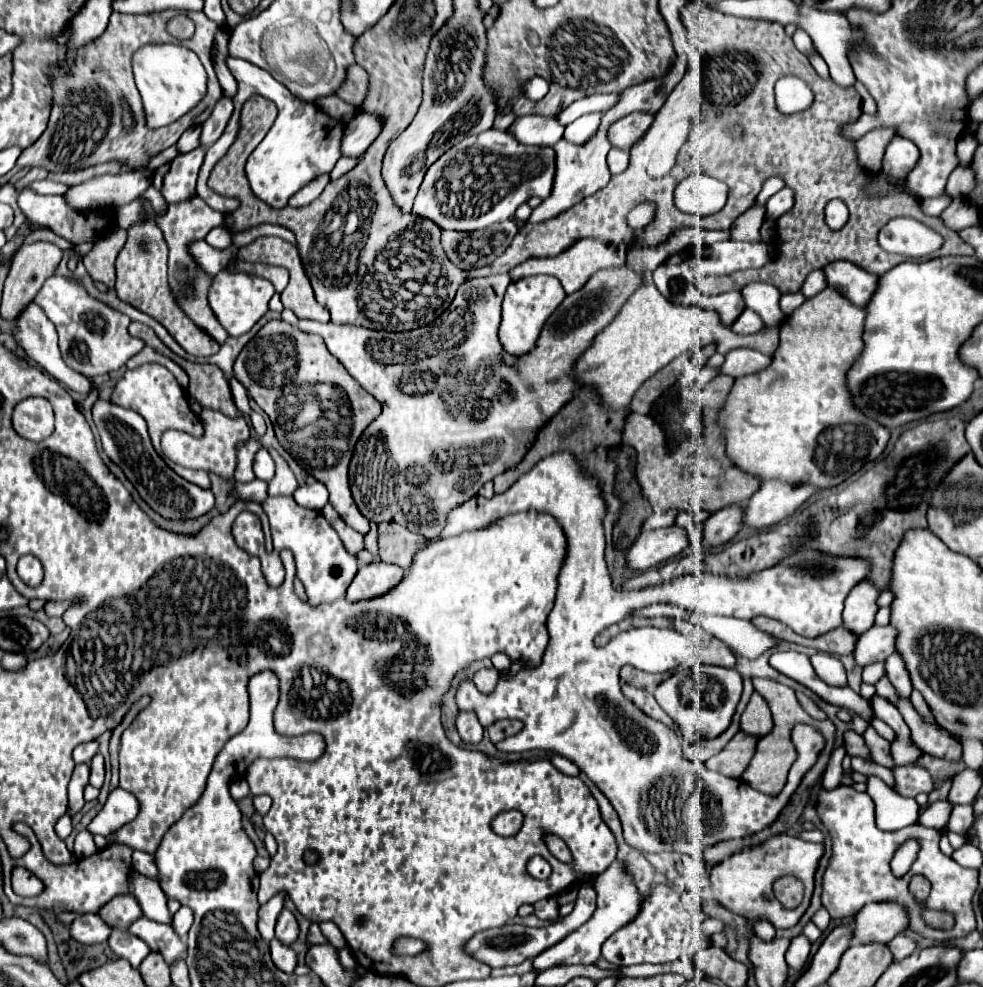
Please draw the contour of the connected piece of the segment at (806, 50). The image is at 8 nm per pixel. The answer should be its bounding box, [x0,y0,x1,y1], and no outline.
[793,29,817,55]

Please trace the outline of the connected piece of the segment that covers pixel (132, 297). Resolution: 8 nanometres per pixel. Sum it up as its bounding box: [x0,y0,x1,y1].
[115,199,219,357]

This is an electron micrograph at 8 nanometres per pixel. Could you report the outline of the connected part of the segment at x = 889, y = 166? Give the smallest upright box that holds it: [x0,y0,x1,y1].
[883,135,919,179]

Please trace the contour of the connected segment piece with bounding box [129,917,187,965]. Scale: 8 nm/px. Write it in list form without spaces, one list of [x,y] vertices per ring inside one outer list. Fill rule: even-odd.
[[[139,917],[129,927],[129,933],[143,939],[151,951],[161,953],[169,965],[173,965],[181,957],[181,953],[185,953],[185,949],[187,949],[187,945],[179,939],[179,935],[173,931],[171,925],[157,923],[147,917]]]

